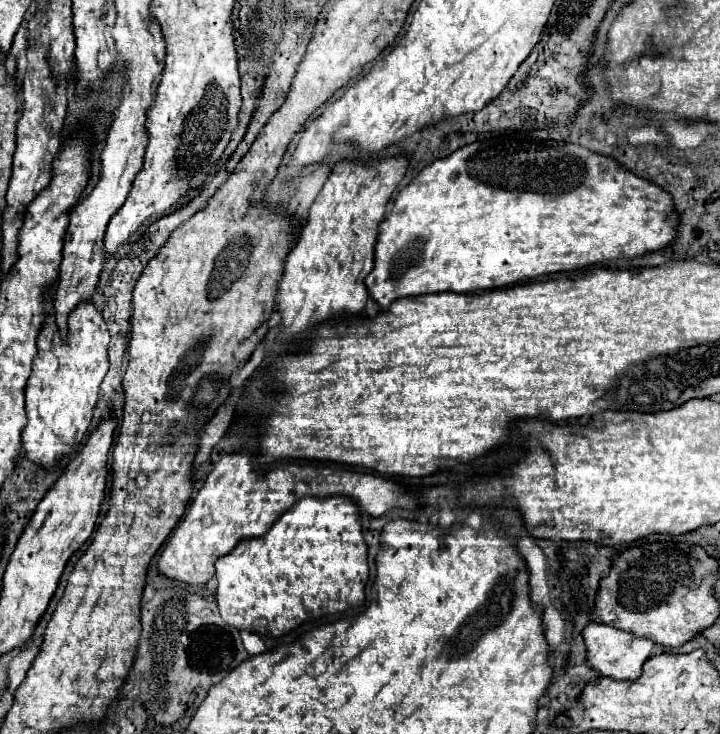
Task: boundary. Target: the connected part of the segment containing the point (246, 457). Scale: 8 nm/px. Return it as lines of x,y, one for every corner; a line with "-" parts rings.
242,447
234,453
224,453
214,465
214,471
204,481
202,489
190,503
186,515
176,525
170,535
158,567
160,573
186,581
204,585
214,575
214,561
234,549
240,539
264,535
270,525
290,509
300,497
328,497
328,495
348,495
358,501
362,513
380,517
388,507
416,507
414,495
408,495
402,485
388,479
358,473
350,469
340,469
340,465
324,463
272,463
268,467
256,467
252,463
255,448

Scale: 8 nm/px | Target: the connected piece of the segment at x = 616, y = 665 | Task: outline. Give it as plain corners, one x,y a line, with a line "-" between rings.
590,623
584,633
584,643
588,649
588,661
594,669
598,669
602,675
612,679
638,679
642,675
644,661
652,655
656,643
648,641
646,637
636,637
632,633
626,633
622,629
616,629
612,625
604,623

